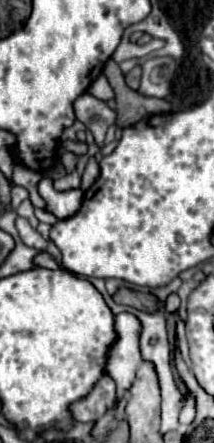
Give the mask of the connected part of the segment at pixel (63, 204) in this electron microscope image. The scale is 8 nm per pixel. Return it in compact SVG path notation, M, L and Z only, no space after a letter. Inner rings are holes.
M43 176L39 182L39 194L43 196L43 200L47 202L47 210L51 214L55 214L59 220L71 218L73 214L77 214L77 210L81 208L83 190L69 190L69 192L57 192L53 188L53 180L49 176Z

